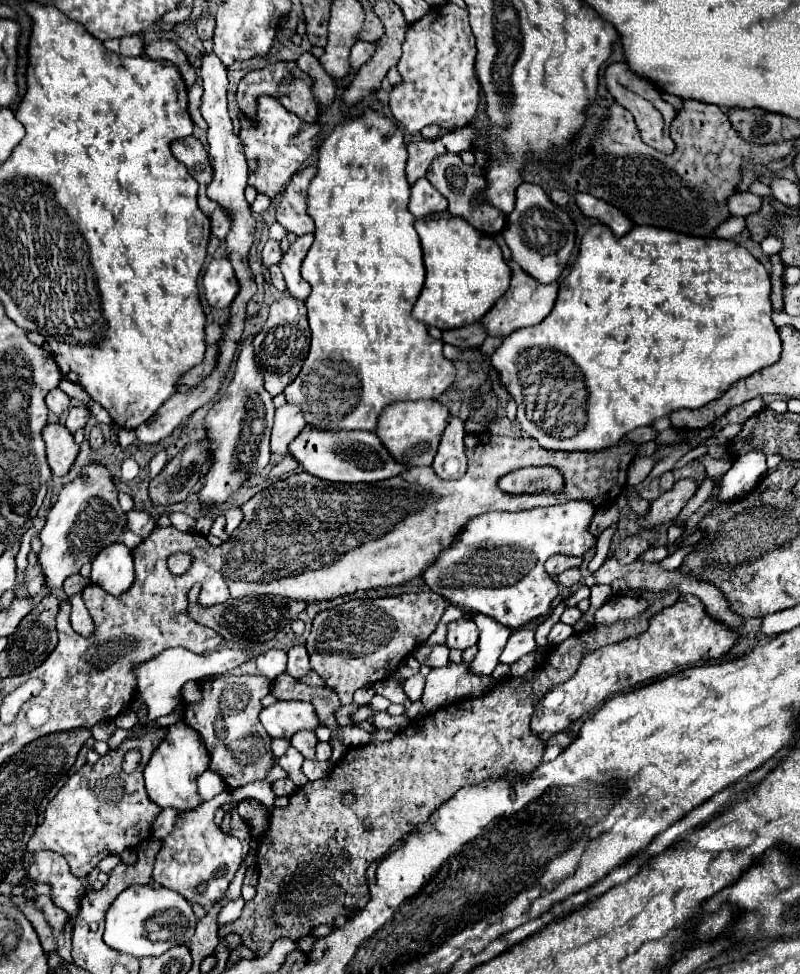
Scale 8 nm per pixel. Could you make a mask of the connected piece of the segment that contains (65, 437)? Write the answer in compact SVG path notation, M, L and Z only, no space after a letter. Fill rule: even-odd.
M48 423L42 429L42 437L46 443L46 453L48 453L52 475L64 477L74 465L78 451L80 451L80 447L74 443L74 435L66 431L66 427L60 423Z

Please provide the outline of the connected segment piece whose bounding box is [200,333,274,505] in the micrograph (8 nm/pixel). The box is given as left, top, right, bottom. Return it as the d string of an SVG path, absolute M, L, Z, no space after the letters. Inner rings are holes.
M254 333L240 343L234 375L220 401L206 415L208 439L212 441L212 463L202 479L200 497L204 503L224 503L234 491L238 491L252 473L262 471L270 461L270 429L274 419L274 403L264 389L262 375L254 361L252 351Z

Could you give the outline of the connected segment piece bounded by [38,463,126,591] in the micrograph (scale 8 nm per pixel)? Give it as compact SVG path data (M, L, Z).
M94 463L86 465L82 477L64 485L56 505L48 513L44 529L40 531L42 549L38 551L38 563L46 577L46 587L50 591L62 587L68 575L78 573L80 567L84 563L92 563L104 547L120 541L124 527L126 513L122 513L118 505L118 491L108 469Z

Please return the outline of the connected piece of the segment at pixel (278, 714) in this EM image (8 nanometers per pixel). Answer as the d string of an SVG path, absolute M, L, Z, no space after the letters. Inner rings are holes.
M276 701L262 709L260 721L272 739L290 739L296 731L316 729L320 725L314 705L306 701Z

